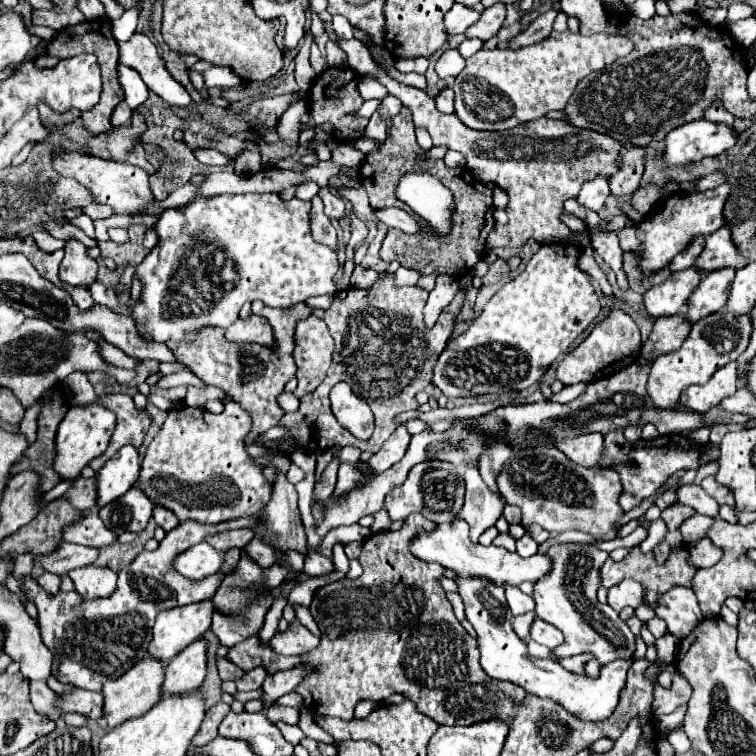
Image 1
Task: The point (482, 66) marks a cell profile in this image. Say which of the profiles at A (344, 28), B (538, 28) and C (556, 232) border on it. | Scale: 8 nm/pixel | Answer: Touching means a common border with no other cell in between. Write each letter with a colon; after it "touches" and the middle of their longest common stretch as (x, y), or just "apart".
A: apart
B: touches (531, 43)
C: touches (492, 130)

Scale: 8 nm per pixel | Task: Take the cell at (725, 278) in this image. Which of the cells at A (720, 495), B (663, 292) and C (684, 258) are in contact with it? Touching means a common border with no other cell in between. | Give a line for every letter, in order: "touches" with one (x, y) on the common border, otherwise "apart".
A: apart
B: touches (692, 292)
C: apart

